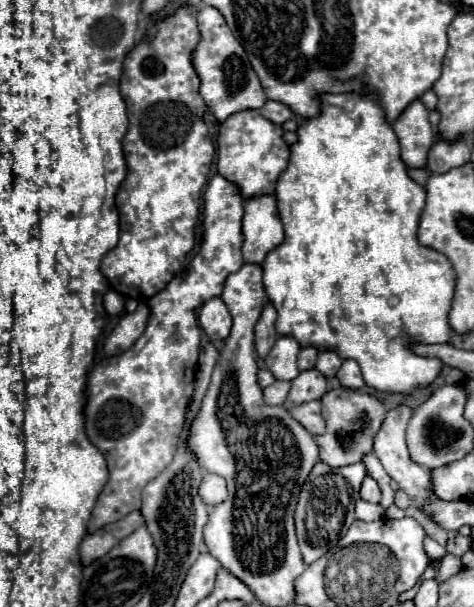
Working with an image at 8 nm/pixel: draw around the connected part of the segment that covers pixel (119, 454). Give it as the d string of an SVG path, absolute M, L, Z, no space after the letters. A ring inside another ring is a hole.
M215 174L209 180L209 186L203 196L203 240L195 258L189 262L187 270L175 276L165 290L157 292L151 298L145 298L145 306L151 310L147 328L143 336L123 354L111 356L105 362L93 366L87 380L87 406L85 406L85 430L89 440L103 452L109 466L109 482L97 498L97 504L91 512L89 532L103 528L105 524L117 522L133 510L141 508L141 490L147 482L157 478L173 460L177 450L177 440L183 428L185 412L193 394L195 368L201 348L201 328L197 324L197 308L203 306L213 296L221 296L225 278L239 270L245 260L241 256L241 216L243 216L243 196L235 182Z

